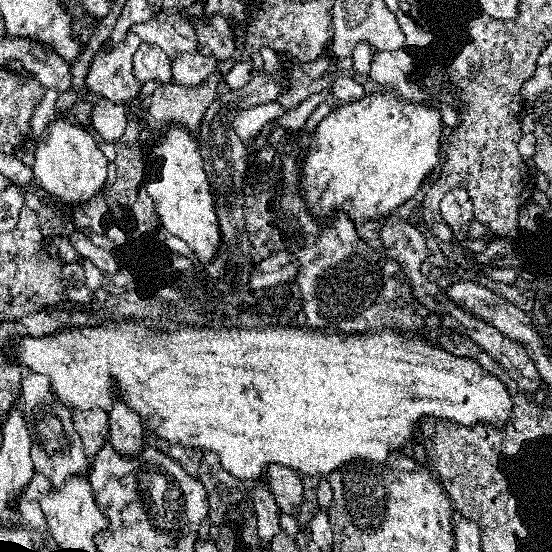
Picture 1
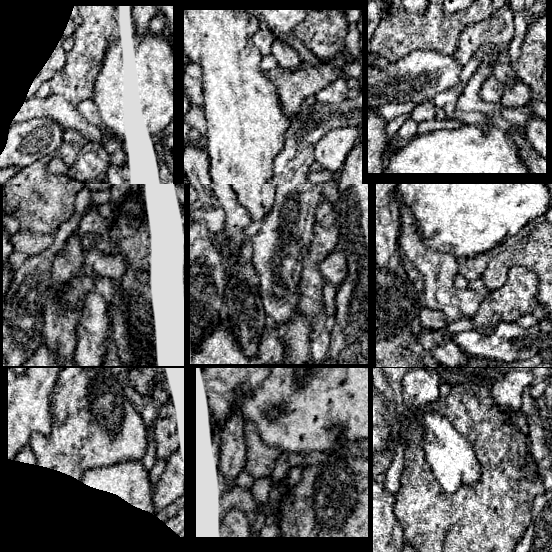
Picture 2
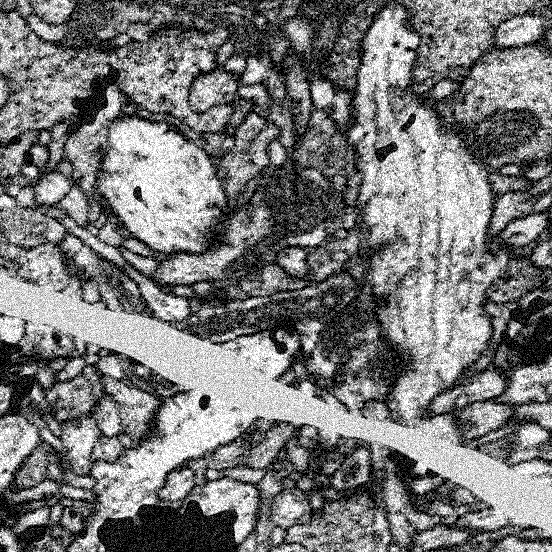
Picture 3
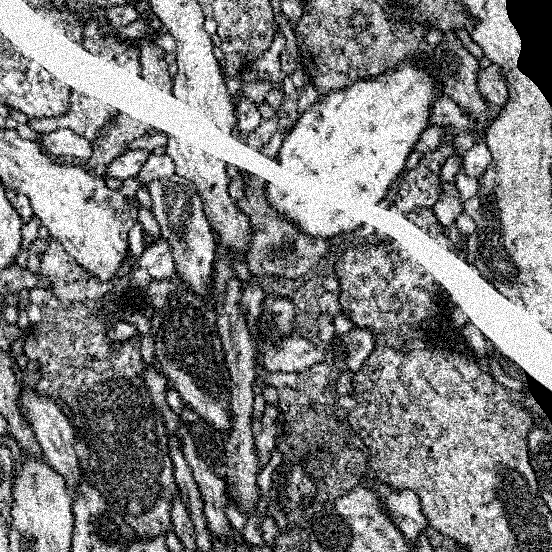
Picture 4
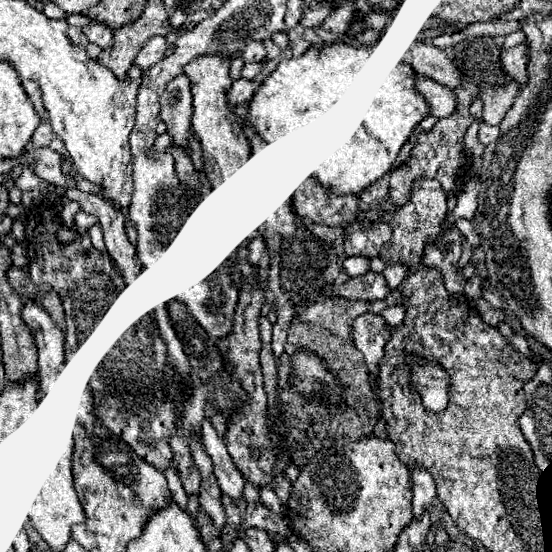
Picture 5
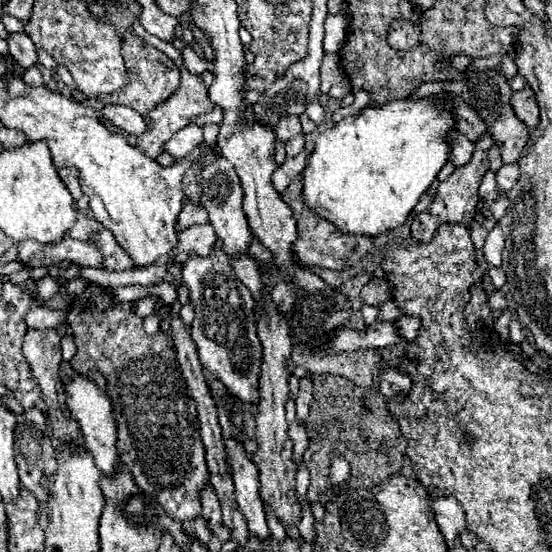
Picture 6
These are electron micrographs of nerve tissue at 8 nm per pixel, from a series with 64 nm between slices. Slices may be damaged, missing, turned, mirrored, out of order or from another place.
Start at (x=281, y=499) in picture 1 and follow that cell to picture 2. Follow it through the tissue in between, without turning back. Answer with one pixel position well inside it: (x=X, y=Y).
(x=261, y=458)

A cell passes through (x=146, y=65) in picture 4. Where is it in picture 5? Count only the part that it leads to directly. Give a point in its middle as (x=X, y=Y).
(x=127, y=42)

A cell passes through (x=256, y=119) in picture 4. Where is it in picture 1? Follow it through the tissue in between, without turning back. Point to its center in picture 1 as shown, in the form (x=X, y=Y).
(x=347, y=91)

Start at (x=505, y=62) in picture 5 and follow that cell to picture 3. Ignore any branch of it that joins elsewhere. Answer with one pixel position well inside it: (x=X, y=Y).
(x=56, y=8)

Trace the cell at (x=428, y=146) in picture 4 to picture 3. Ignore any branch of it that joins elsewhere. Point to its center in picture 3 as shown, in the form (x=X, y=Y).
(x=84, y=151)

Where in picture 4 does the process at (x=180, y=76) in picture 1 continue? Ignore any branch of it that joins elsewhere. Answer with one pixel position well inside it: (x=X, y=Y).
(x=62, y=143)

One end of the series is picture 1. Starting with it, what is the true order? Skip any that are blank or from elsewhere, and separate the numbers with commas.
1, 3, 2, 5, 6, 4

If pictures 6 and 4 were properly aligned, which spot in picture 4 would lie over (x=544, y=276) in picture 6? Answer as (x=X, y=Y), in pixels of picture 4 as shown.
(x=516, y=254)

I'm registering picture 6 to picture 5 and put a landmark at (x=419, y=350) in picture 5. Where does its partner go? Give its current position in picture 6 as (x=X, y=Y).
(x=447, y=392)

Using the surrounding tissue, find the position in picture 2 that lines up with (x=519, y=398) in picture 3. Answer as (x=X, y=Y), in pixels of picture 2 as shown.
(x=64, y=377)

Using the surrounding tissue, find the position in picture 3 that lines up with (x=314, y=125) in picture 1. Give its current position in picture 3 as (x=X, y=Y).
(x=152, y=252)

